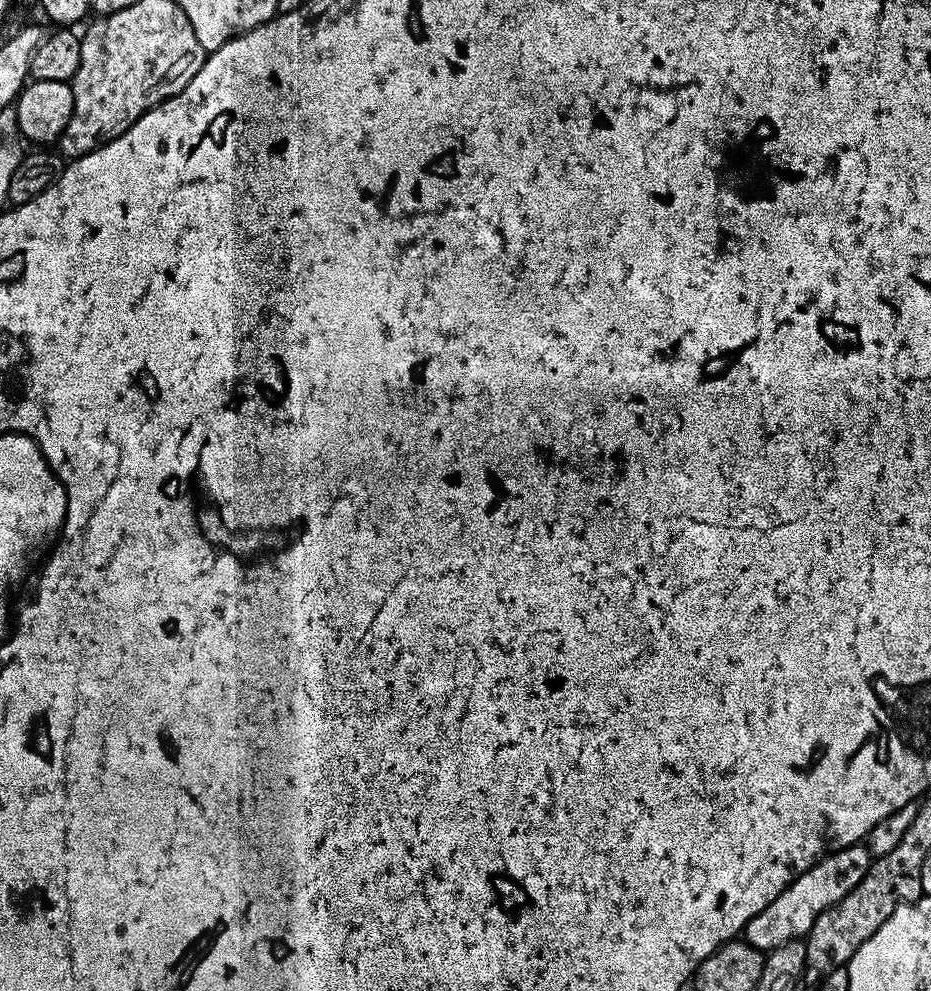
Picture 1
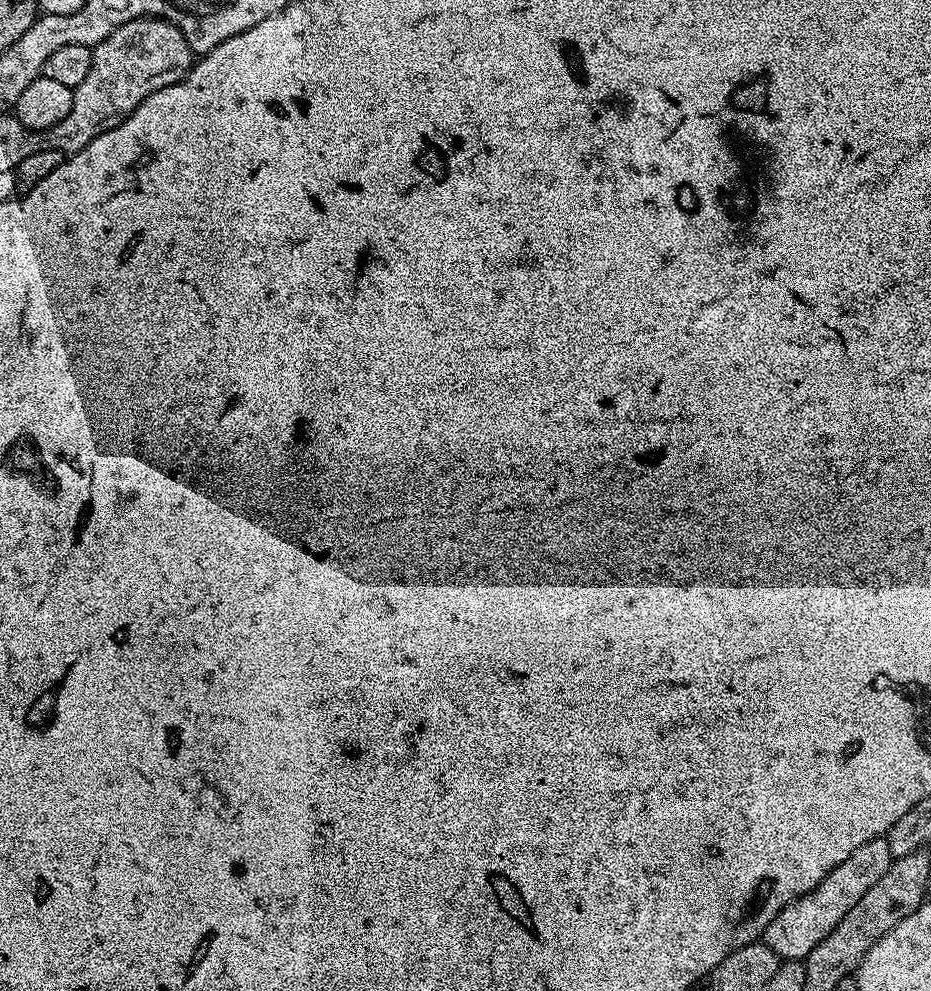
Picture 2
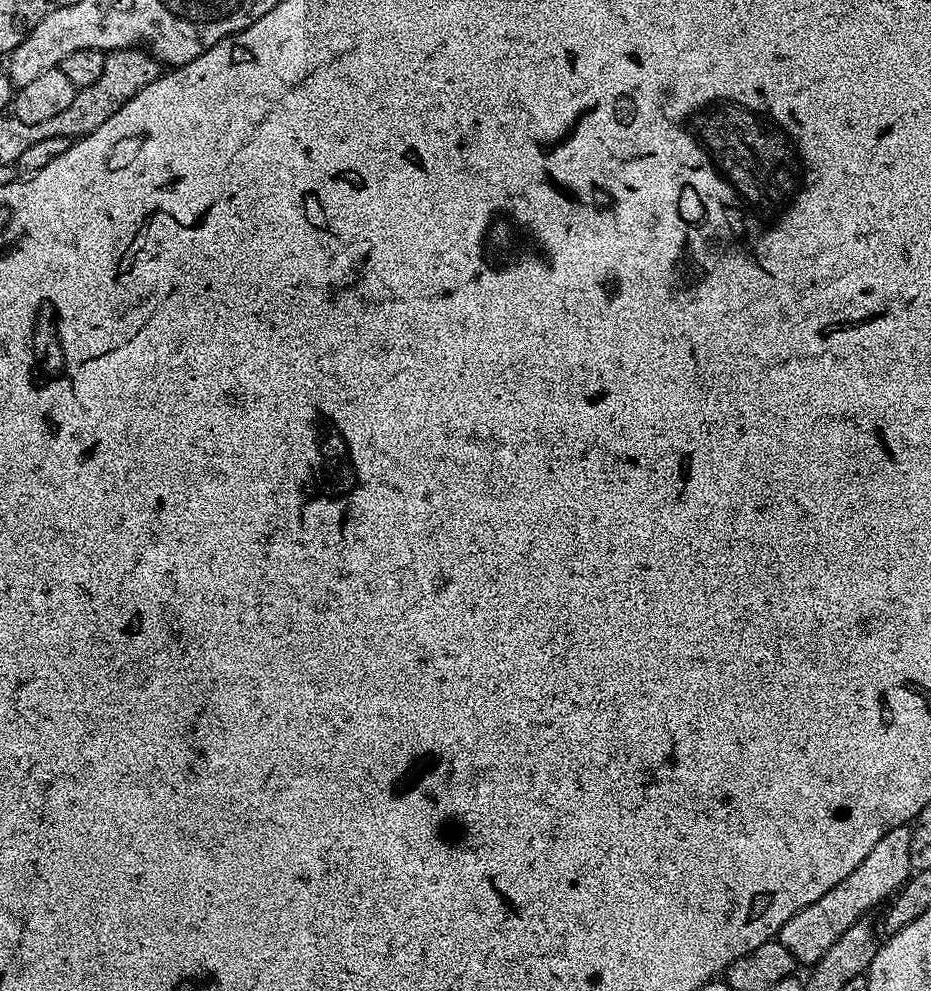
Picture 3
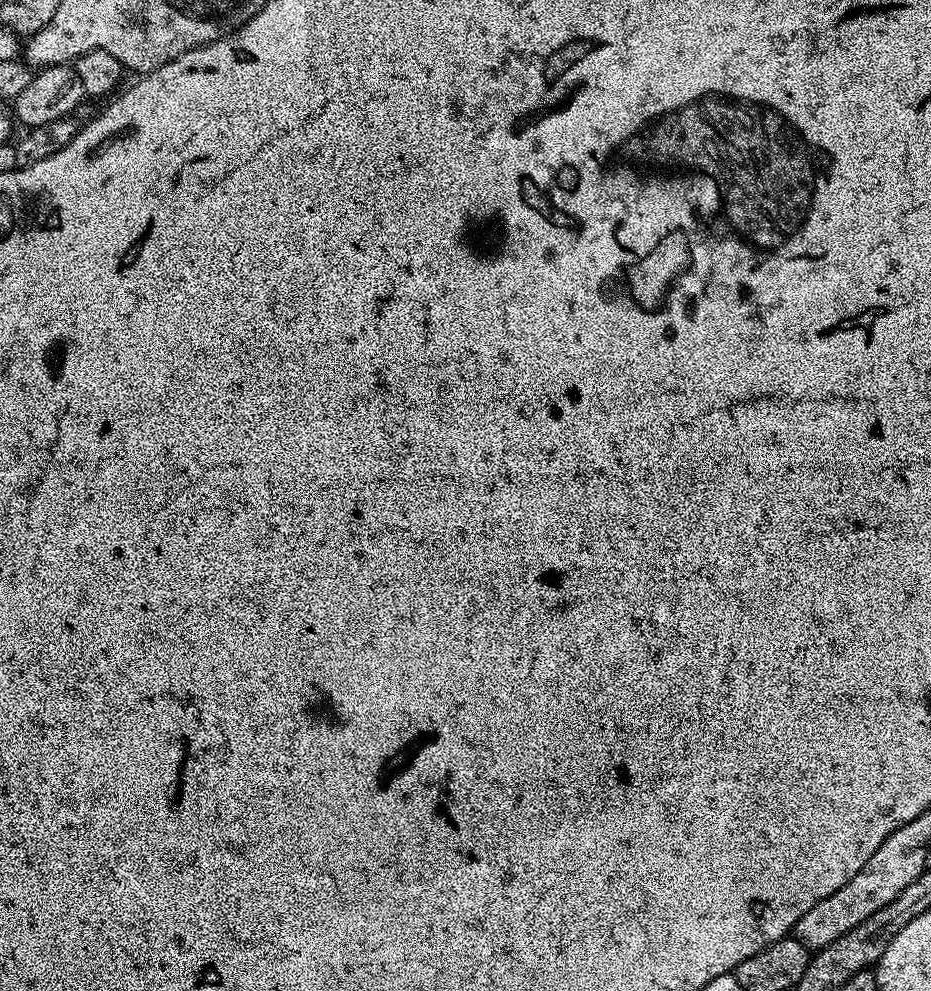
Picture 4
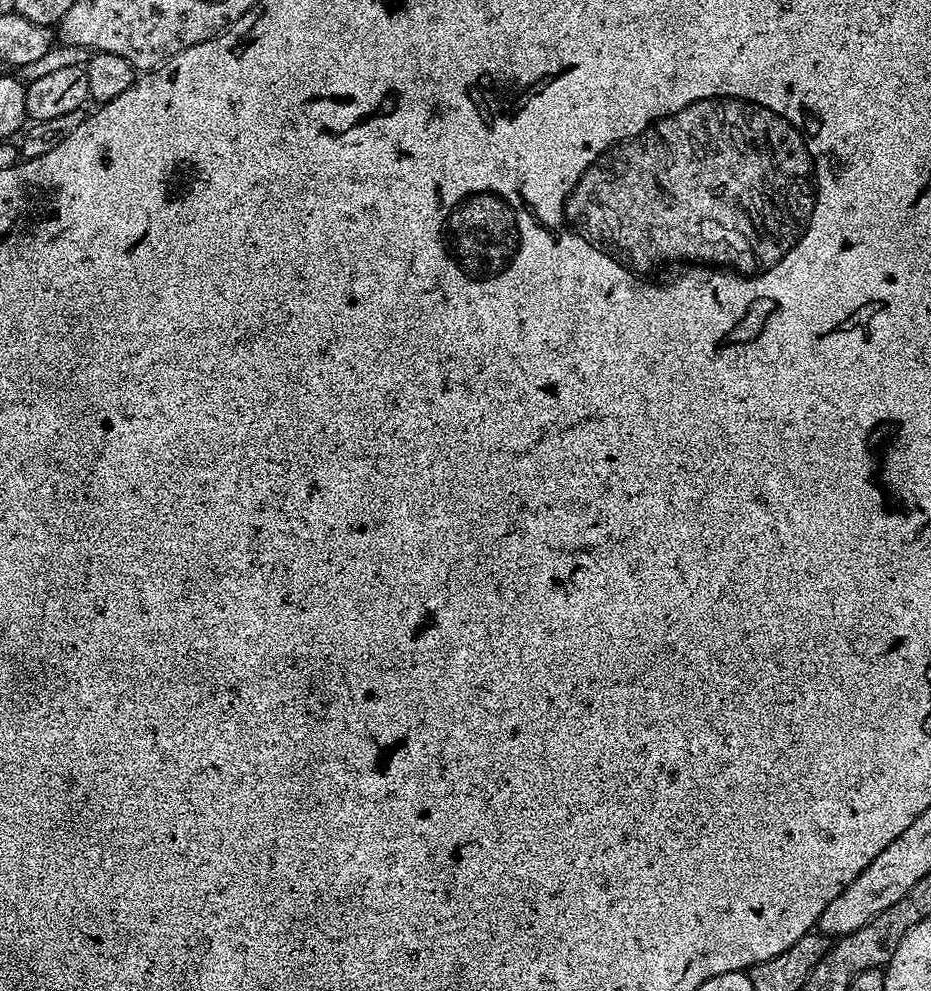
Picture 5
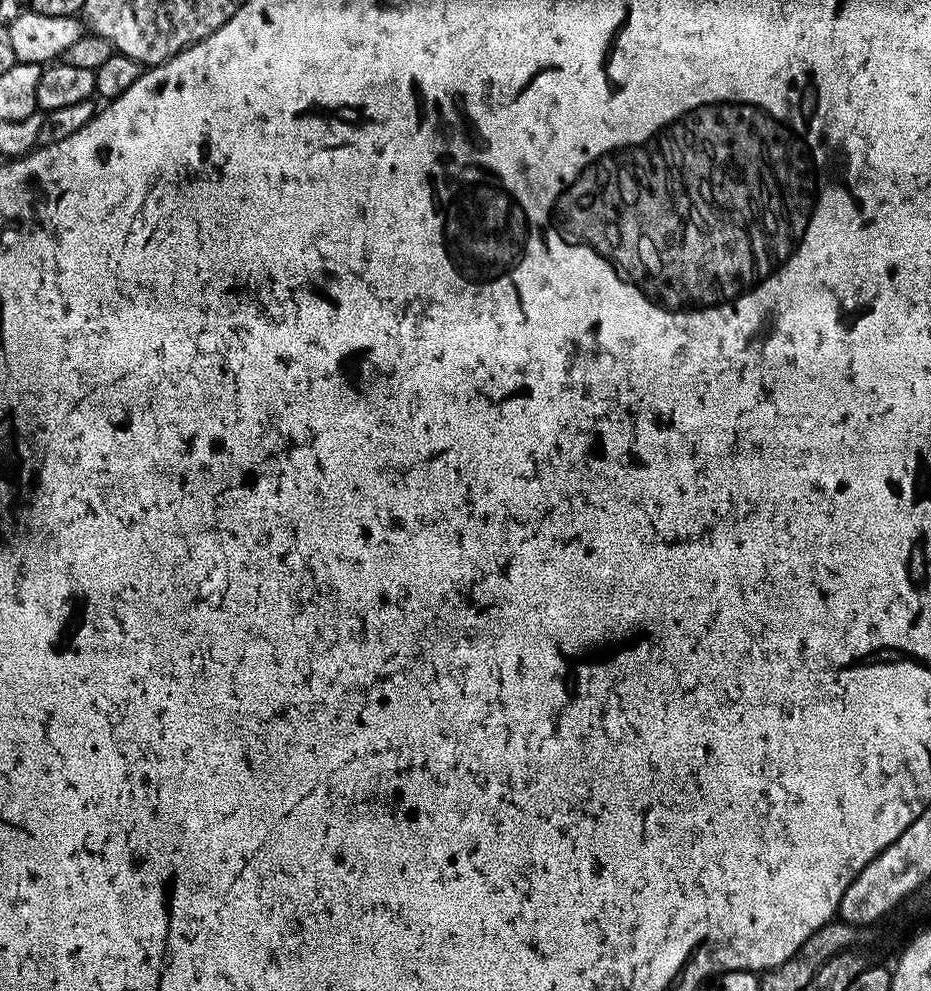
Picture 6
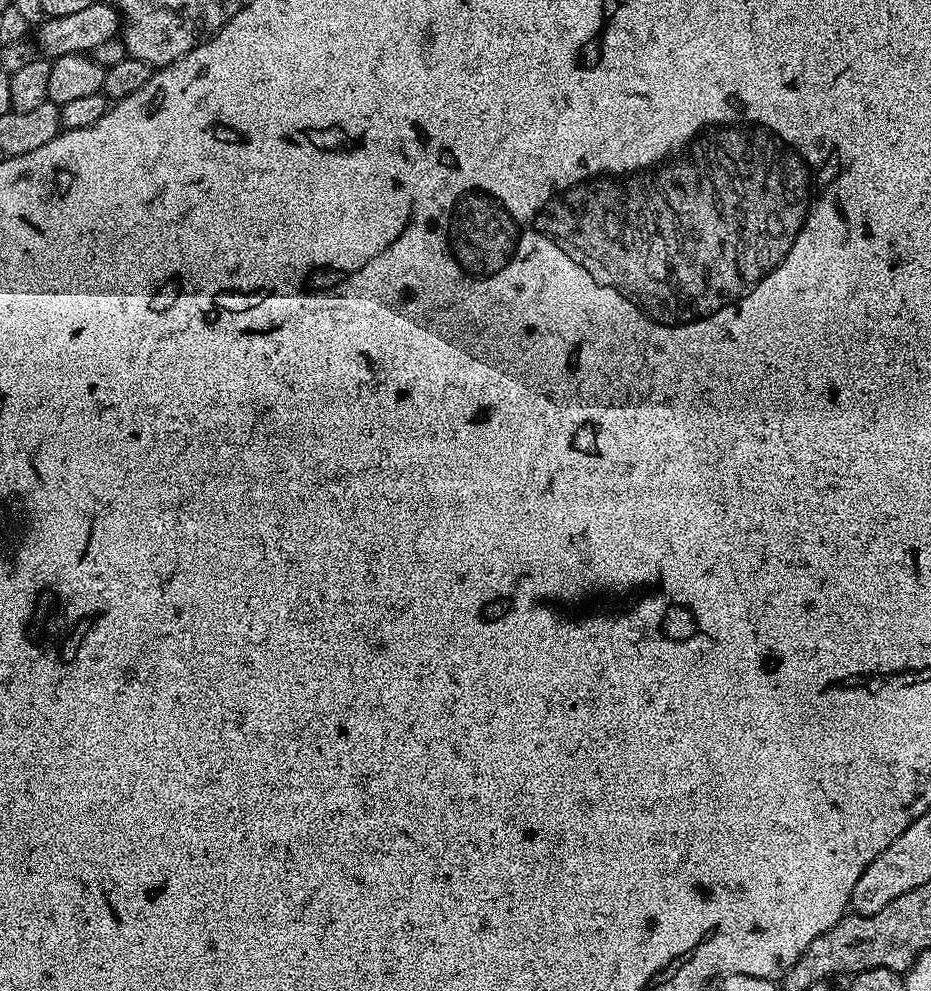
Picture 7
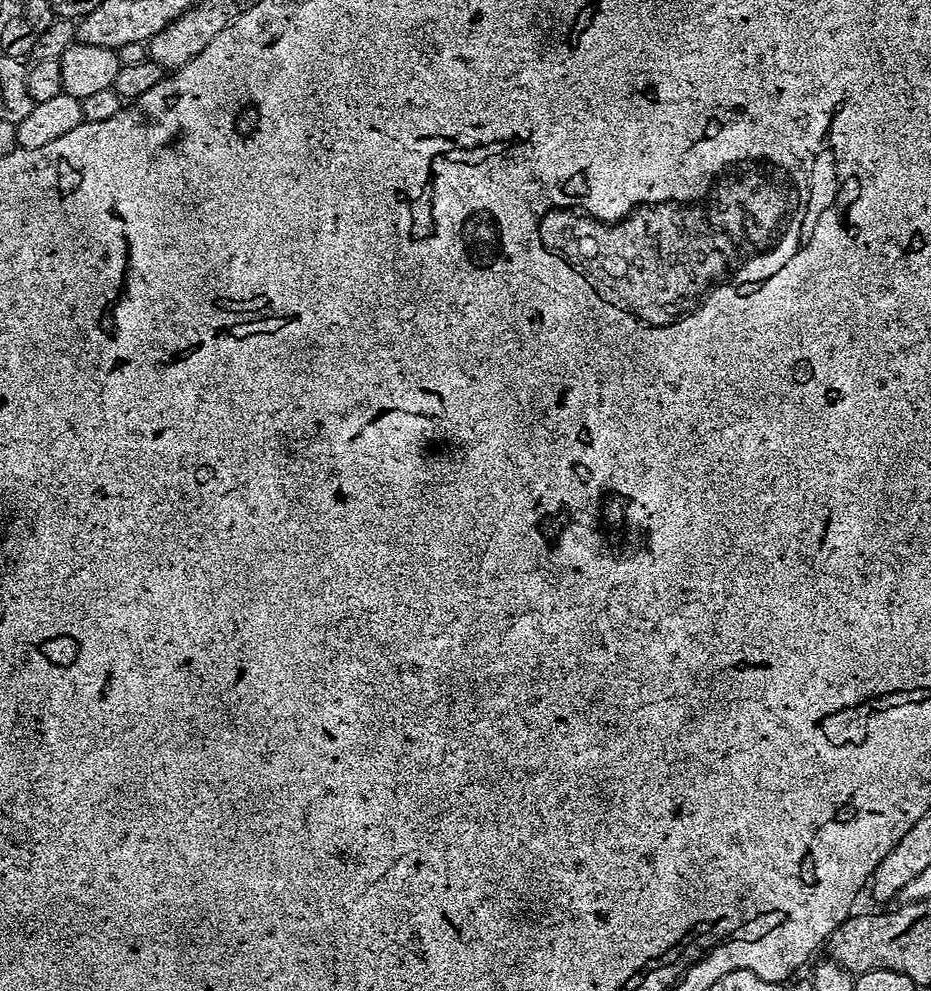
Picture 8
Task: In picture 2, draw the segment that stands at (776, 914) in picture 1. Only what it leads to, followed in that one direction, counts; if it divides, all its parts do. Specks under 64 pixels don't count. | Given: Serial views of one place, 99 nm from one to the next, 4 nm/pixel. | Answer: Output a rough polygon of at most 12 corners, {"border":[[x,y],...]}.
{"border":[[887,839],[858,846],[766,926],[781,961],[814,946],[893,859]]}

